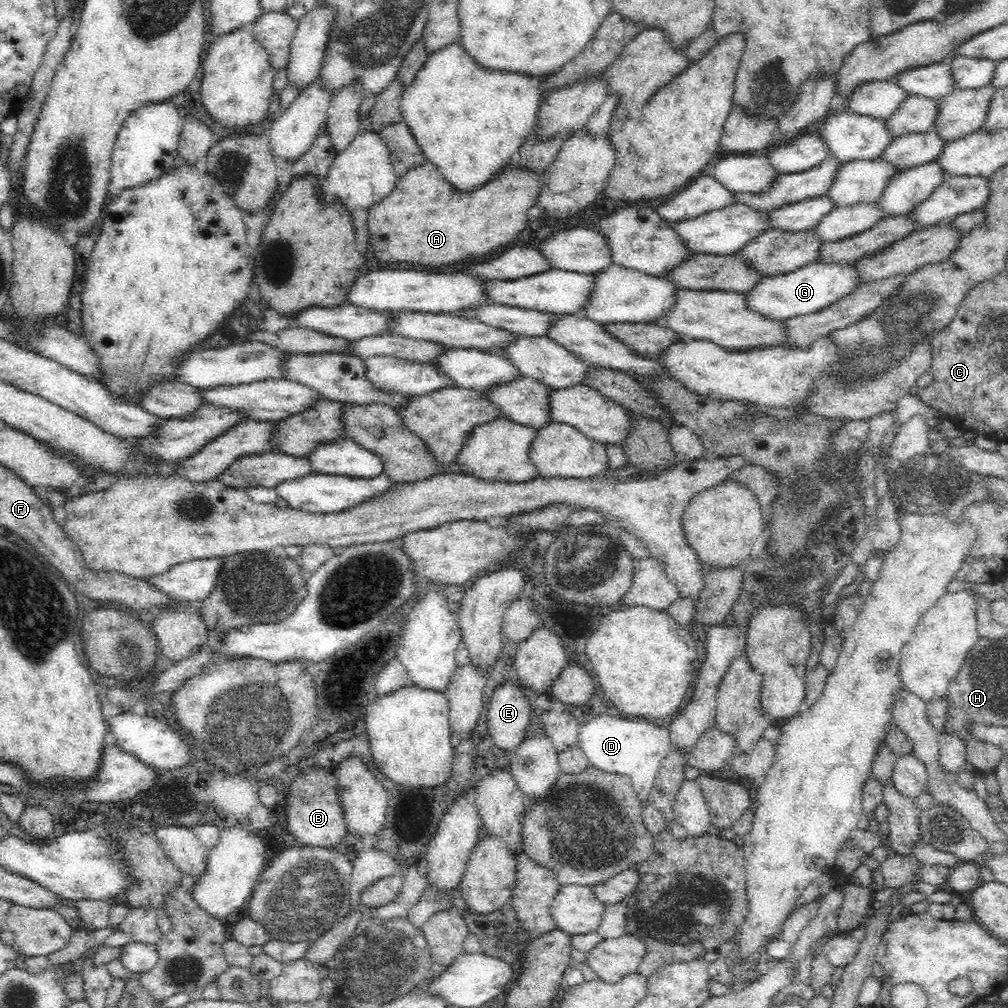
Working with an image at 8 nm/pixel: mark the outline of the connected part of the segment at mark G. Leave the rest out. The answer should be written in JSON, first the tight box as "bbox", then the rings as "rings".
{"bbox":[747,259,864,319],"rings":[[[853,259],[852,263],[814,261],[790,273],[764,276],[760,284],[747,296],[751,300],[752,308],[770,318],[791,319],[816,313],[835,305],[842,298],[848,298],[848,294],[852,294],[858,285],[864,284],[864,278],[860,275],[860,265],[859,259]]]}

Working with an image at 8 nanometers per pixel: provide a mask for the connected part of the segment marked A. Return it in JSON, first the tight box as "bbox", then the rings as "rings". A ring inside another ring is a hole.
{"bbox":[368,161,541,268],"rings":[[[424,161],[415,168],[400,173],[394,190],[375,202],[368,209],[368,246],[370,253],[376,260],[392,264],[392,262],[408,262],[416,266],[442,268],[442,266],[456,266],[462,262],[484,258],[490,252],[502,251],[517,238],[526,228],[528,210],[536,205],[536,198],[541,191],[541,176],[524,171],[511,164],[500,169],[494,177],[479,189],[468,194],[452,192],[452,185],[448,185],[434,165]]]}

